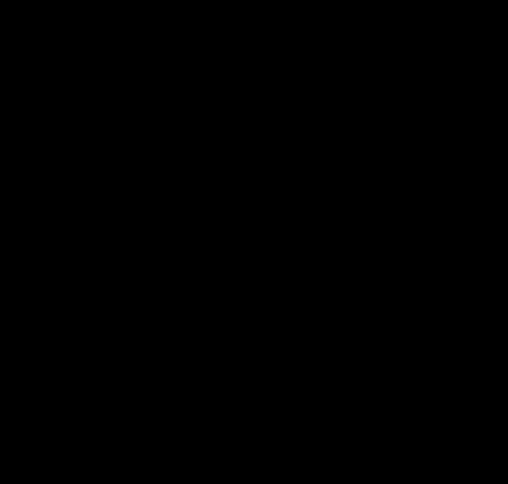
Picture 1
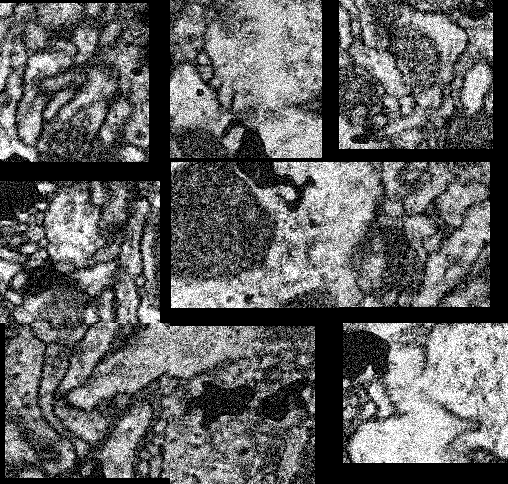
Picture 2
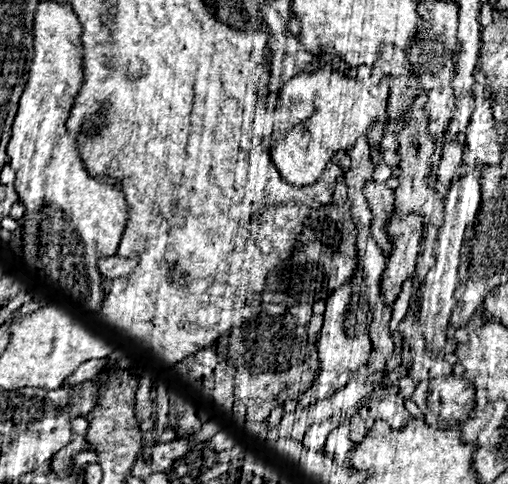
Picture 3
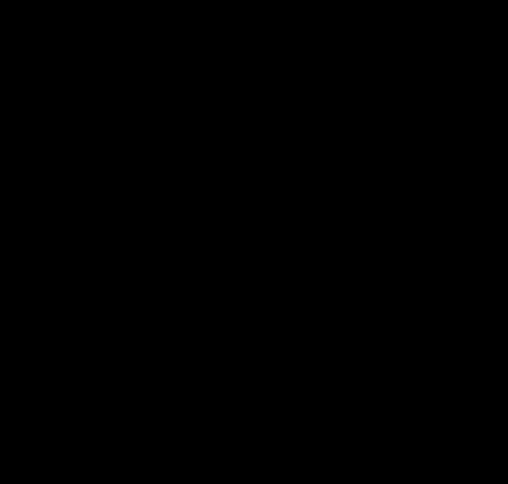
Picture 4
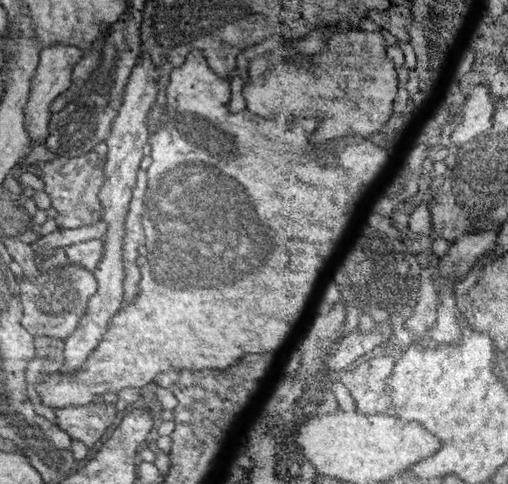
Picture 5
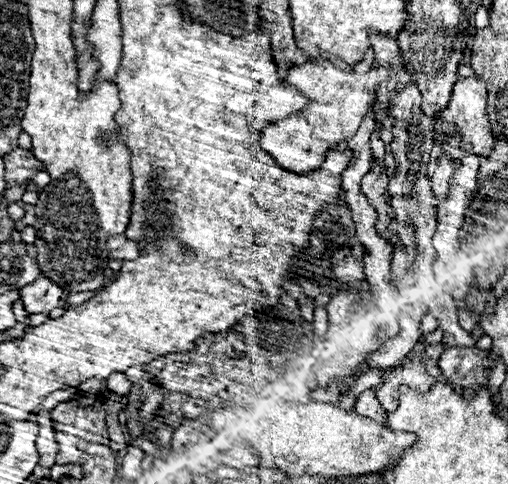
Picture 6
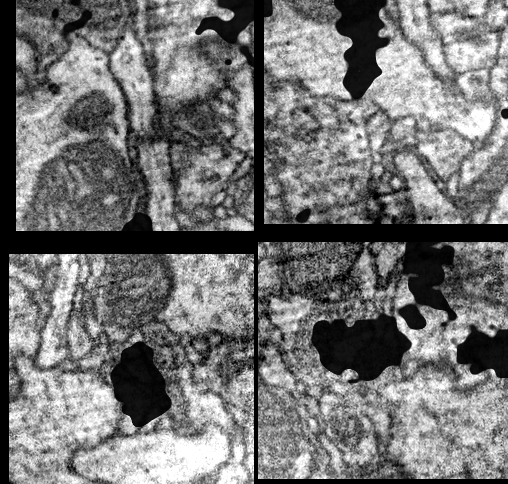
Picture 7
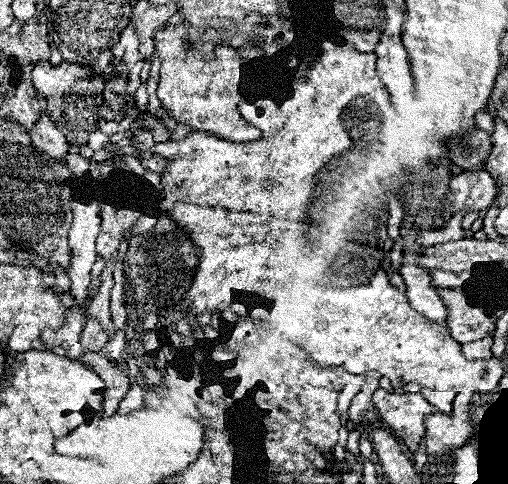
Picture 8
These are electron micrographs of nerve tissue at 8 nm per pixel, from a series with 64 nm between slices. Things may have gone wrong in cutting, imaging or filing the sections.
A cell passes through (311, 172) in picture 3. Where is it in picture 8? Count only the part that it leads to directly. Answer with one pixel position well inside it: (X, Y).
(201, 90)

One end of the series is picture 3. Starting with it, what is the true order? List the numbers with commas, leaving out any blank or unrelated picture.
3, 6, 8, 7, 5, 2

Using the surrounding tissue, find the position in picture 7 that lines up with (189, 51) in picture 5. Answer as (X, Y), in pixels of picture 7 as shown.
(87, 37)

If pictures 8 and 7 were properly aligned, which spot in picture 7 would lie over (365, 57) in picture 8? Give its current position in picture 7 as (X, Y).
(101, 50)

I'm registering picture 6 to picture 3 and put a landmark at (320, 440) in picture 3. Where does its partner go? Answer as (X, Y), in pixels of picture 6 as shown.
(354, 405)

